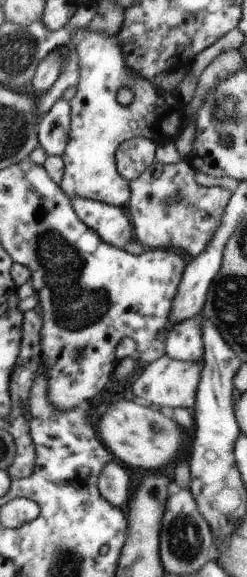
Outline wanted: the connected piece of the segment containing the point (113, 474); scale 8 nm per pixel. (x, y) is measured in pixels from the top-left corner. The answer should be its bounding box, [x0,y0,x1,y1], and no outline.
[97,462,129,506]

